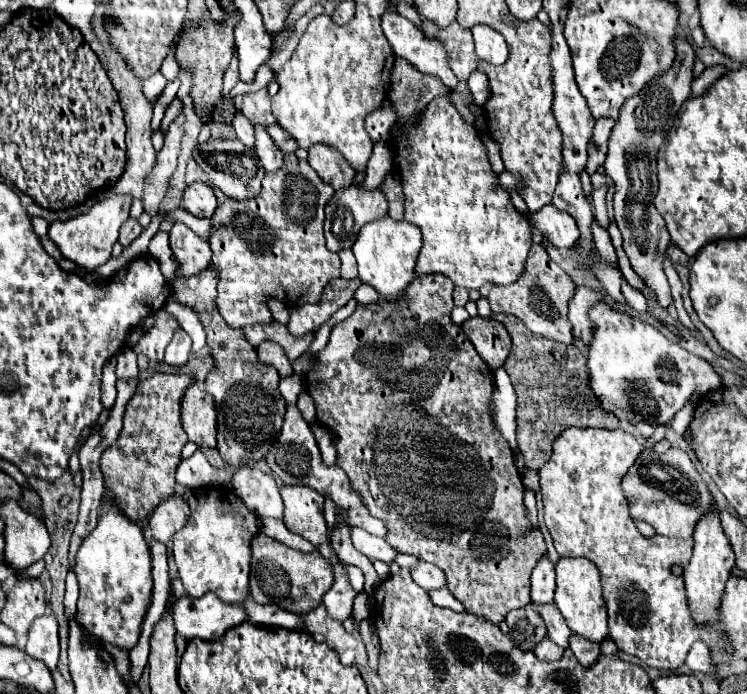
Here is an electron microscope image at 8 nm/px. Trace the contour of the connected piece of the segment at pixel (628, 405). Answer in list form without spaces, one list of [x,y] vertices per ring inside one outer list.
[[[594,304],[588,312],[590,322],[594,324],[592,342],[588,346],[588,376],[590,388],[594,396],[600,400],[606,412],[612,412],[618,420],[628,422],[646,422],[652,426],[670,424],[674,414],[690,400],[692,392],[708,392],[720,386],[720,376],[712,370],[712,366],[678,346],[676,342],[668,340],[658,328],[636,320],[624,312],[616,312],[610,304]]]

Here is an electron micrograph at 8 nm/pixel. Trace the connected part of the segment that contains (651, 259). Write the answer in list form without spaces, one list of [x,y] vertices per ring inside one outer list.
[[[678,32],[678,36],[674,38],[674,48],[676,48],[676,58],[672,66],[662,76],[650,80],[636,96],[628,98],[622,104],[620,116],[610,134],[608,158],[604,162],[606,176],[612,178],[616,186],[614,212],[616,212],[616,224],[624,238],[624,252],[630,258],[634,272],[654,292],[662,308],[668,308],[672,304],[670,286],[662,270],[662,260],[664,260],[662,250],[666,250],[670,242],[664,218],[658,214],[658,210],[652,204],[658,192],[656,160],[658,160],[658,148],[666,138],[666,128],[672,128],[680,106],[690,98],[690,84],[694,78],[692,68],[696,60],[692,46],[682,32]]]

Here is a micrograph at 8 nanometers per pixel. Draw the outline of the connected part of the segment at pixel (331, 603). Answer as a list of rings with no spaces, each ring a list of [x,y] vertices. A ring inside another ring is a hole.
[[[334,566],[334,582],[332,582],[332,588],[322,598],[328,614],[334,620],[344,622],[352,614],[352,602],[354,602],[354,598],[356,598],[356,592],[350,586],[350,580],[348,580],[346,570],[342,566]]]

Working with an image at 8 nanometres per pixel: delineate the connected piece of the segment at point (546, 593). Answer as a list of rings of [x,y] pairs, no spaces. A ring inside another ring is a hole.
[[[542,556],[532,570],[532,602],[548,604],[554,592],[554,564]]]

